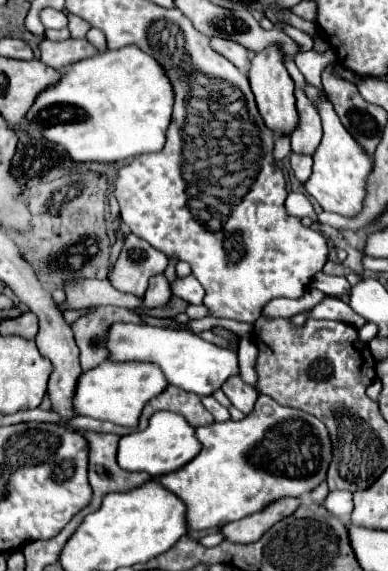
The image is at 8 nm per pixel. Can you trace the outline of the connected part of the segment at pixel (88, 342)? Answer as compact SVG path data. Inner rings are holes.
M91 307L85 315L81 315L73 325L75 341L81 349L81 369L93 369L105 361L105 331L109 323L139 323L139 315L121 307Z

